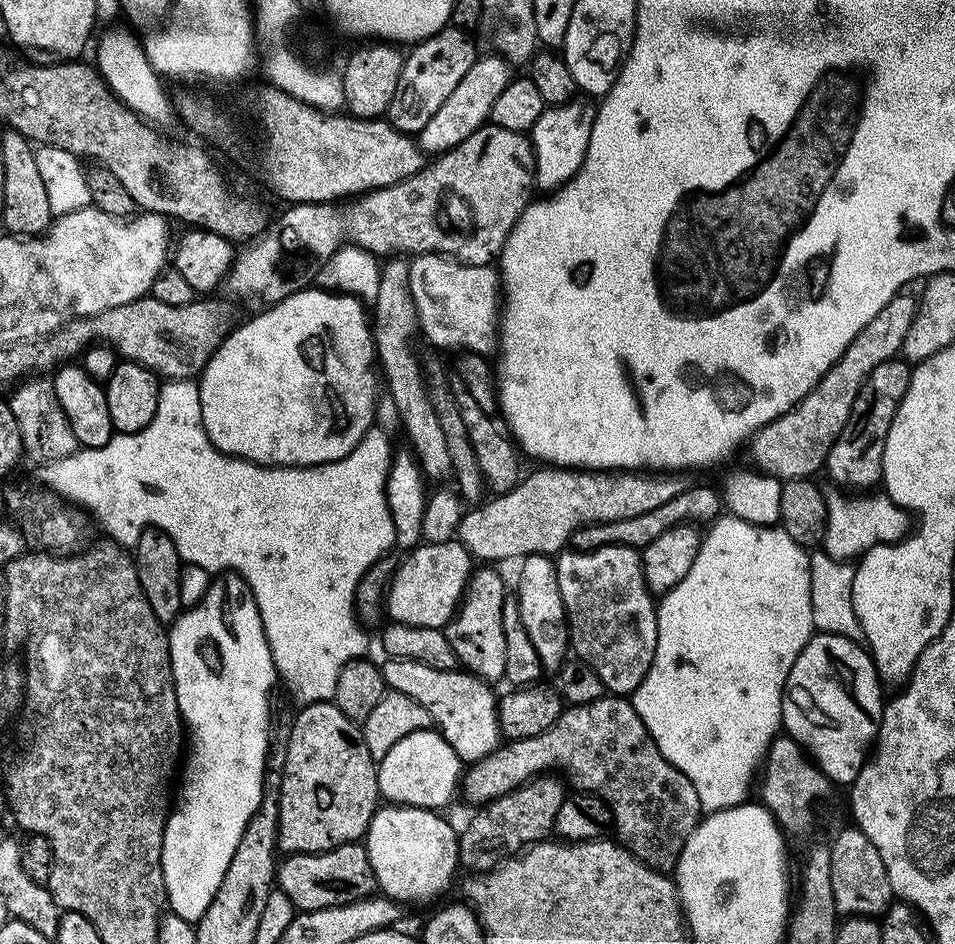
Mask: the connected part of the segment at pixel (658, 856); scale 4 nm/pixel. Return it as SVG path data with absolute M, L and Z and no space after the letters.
M605 694L601 700L589 704L565 707L550 730L534 738L505 743L486 758L471 761L462 776L462 796L464 792L470 803L483 806L510 790L521 788L541 774L560 774L556 772L565 772L567 783L572 783L575 791L591 792L600 797L612 812L615 839L630 855L655 872L668 874L675 869L690 834L702 819L698 790L694 790L694 782L690 782L690 778L686 778L686 774L682 774L682 770L678 770L658 750L642 718L638 718L631 699Z

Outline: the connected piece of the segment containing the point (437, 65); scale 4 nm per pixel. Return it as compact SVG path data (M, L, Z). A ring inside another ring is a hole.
M446 26L433 36L419 41L405 55L404 69L398 78L398 90L394 90L394 102L390 102L386 113L389 124L394 125L399 132L419 134L422 126L430 122L431 116L438 111L438 106L446 102L446 98L454 91L454 86L462 82L466 70L470 70L470 66L474 66L478 59L476 44L468 36L471 35L465 29Z

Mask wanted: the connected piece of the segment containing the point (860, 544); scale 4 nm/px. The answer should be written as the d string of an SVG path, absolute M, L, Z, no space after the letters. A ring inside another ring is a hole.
M840 494L826 500L822 551L832 559L852 562L876 544L897 544L910 532L910 516L887 494Z

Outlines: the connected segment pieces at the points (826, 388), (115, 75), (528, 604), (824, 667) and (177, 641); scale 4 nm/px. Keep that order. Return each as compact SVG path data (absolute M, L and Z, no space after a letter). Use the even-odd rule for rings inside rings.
M906 292L897 293L897 296L891 299L851 340L846 351L824 372L822 379L803 396L791 411L770 421L766 426L760 428L755 436L751 437L748 447L750 446L750 456L757 471L781 481L799 480L813 477L816 474L814 472L827 463L829 450L836 444L838 434L845 428L850 410L854 406L854 399L865 385L866 379L869 378L875 367L880 366L884 361L893 359L904 347L904 340L906 334L909 333L910 323L916 316L918 303L914 296L910 297L908 294Z
M112 28L101 38L96 48L95 67L108 88L130 110L153 125L168 124L172 116L174 120L174 102L164 93L165 81L160 73L152 69L152 63L146 58L141 37L135 31L124 28Z
M551 555L526 556L520 568L520 613L522 626L526 626L526 634L530 634L530 642L534 642L534 650L538 650L538 658L545 670L559 669L565 663L570 652L568 638L568 615L562 602L562 594L558 590L558 575Z
M817 631L806 642L802 654L798 654L794 666L790 666L782 698L783 731L808 753L812 763L833 785L853 784L869 758L884 717L886 696L880 693L880 688L882 681L867 647L834 633Z
M220 574L211 581L205 596L196 605L181 611L180 615L172 621L167 629L168 649L172 659L172 673L174 674L174 686L178 694L178 706L182 723L186 729L186 759L182 764L182 776L184 781L180 784L180 797L175 797L174 807L169 811L168 821L164 827L164 841L162 842L162 870L164 871L164 891L166 904L171 915L180 916L189 922L195 922L206 914L206 906L214 898L214 890L222 883L222 874L226 874L226 866L230 866L230 858L234 858L234 850L238 850L238 842L242 838L242 830L246 830L246 822L258 810L258 806L264 801L266 785L264 785L264 767L268 764L268 731L272 728L272 687L276 684L278 669L272 661L274 649L268 645L270 639L266 631L264 617L260 615L258 606L254 602L251 592L248 591L248 583L235 574Z

